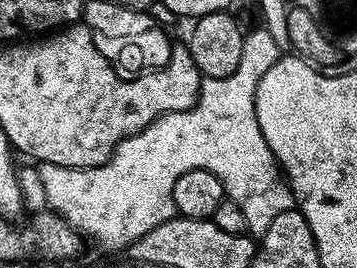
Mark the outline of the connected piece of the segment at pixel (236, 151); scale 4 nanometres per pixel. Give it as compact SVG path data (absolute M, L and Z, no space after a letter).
M264 28L249 30L243 40L243 60L239 60L239 68L226 78L201 79L201 95L190 110L170 112L157 118L147 128L143 128L130 138L124 138L113 149L113 155L101 166L92 166L86 170L70 166L40 163L36 167L37 178L41 181L41 190L49 201L48 209L60 214L69 225L77 229L78 234L86 239L94 238L101 246L121 246L127 248L137 242L151 228L171 220L177 214L173 193L175 180L183 176L183 172L206 170L215 176L231 192L237 200L257 198L257 218L261 224L275 220L285 210L294 209L293 191L288 181L279 177L279 167L267 140L263 140L263 132L259 128L259 120L255 112L255 96L259 88L259 80L267 76L267 68L271 68L283 57L283 47L275 44L275 36Z

